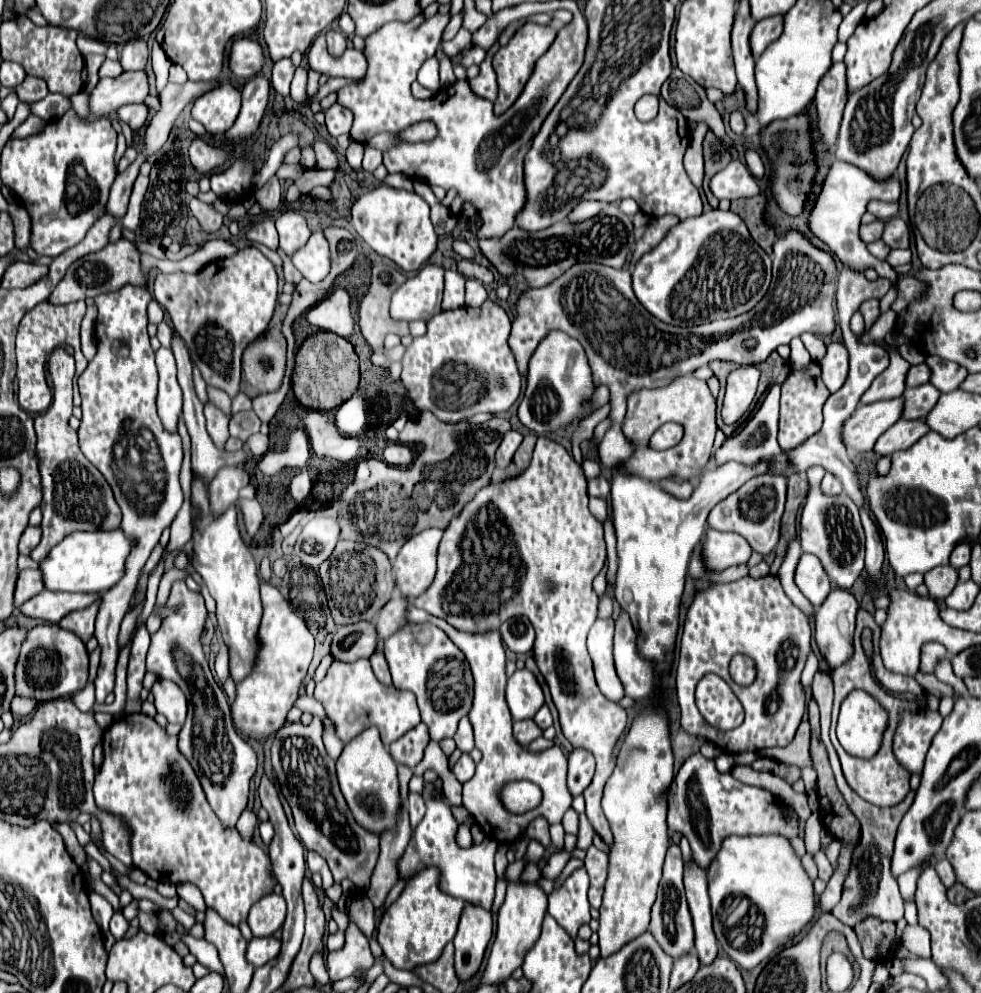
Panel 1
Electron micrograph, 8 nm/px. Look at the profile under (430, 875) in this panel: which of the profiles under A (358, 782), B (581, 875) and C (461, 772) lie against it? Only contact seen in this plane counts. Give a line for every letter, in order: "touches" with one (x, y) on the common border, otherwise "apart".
A: apart
B: apart
C: apart

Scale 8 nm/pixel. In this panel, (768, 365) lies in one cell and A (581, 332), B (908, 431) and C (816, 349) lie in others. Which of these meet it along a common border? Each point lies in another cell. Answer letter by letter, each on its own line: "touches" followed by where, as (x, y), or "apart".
A: touches (766, 357)
B: apart
C: apart

